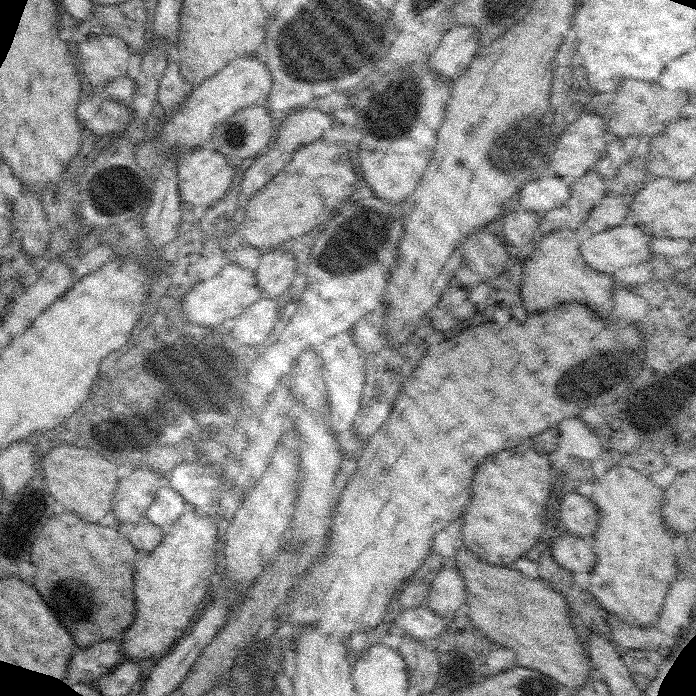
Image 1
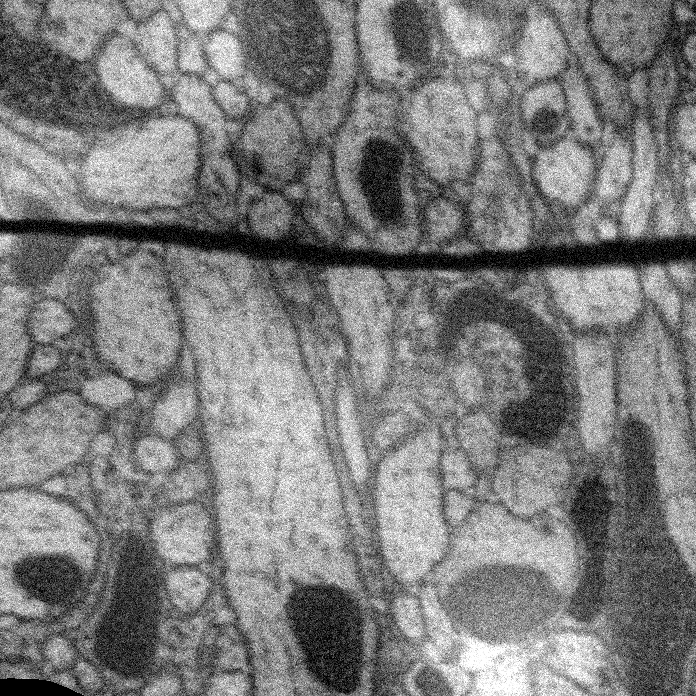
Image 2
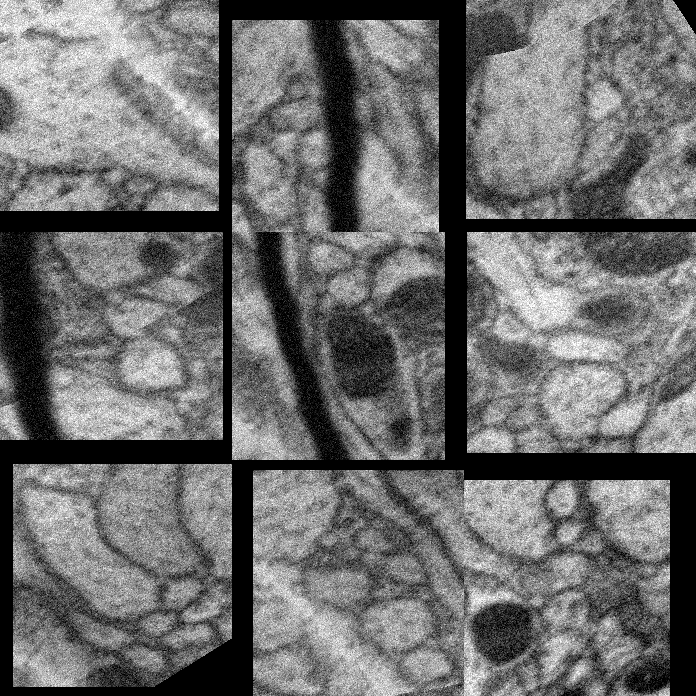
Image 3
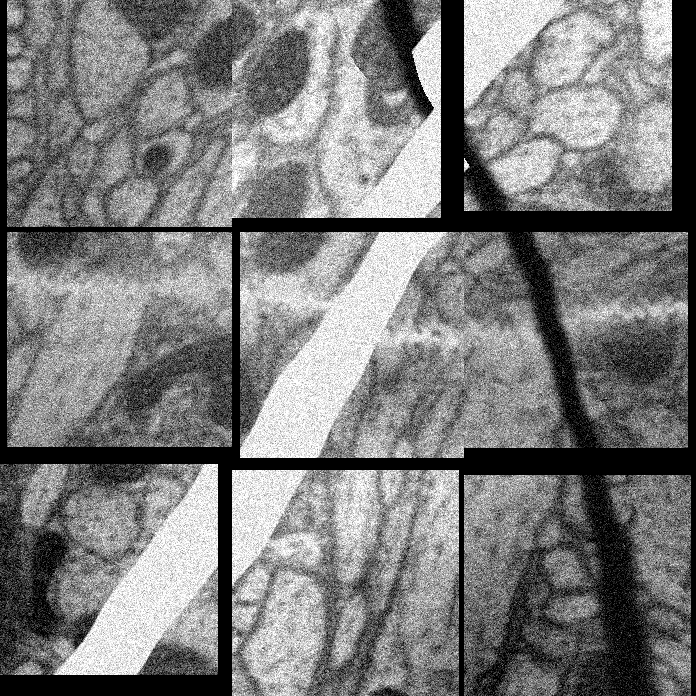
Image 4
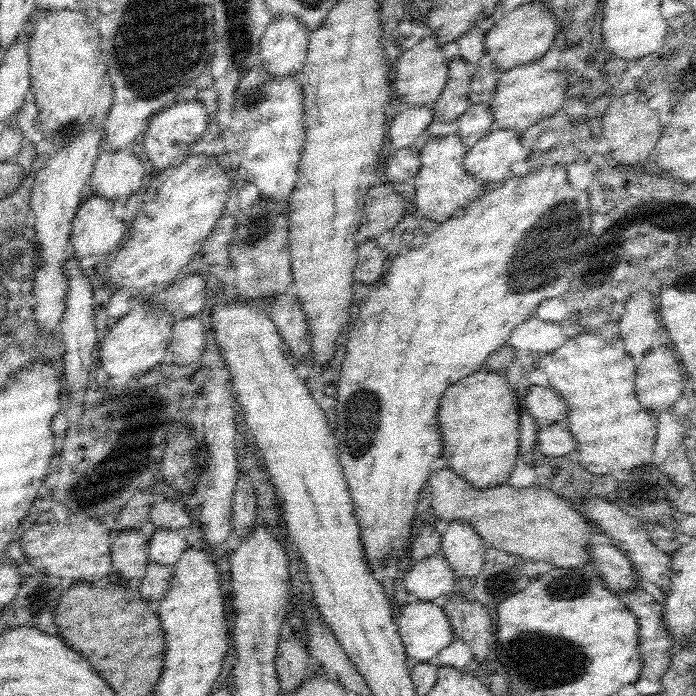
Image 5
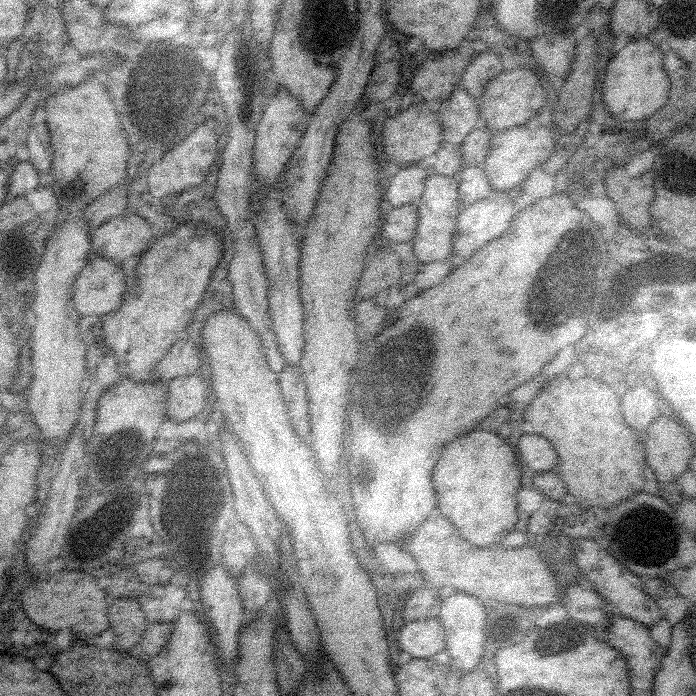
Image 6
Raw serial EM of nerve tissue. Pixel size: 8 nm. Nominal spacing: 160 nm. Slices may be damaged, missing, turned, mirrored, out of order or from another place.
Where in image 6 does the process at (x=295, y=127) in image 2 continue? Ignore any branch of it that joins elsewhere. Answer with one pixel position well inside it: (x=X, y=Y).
(x=381, y=271)

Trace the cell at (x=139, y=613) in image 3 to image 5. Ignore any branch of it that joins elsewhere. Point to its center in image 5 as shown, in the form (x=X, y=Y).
(x=193, y=613)

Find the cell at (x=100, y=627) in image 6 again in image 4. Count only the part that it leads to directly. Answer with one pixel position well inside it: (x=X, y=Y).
(x=107, y=522)

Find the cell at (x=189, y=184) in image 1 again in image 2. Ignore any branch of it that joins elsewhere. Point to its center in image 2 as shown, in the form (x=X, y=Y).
(x=565, y=174)

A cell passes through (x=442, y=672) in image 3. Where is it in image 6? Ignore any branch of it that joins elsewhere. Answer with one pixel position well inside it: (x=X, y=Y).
(x=407, y=186)

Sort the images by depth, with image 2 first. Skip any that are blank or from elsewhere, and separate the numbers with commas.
2, 4, 1, 5, 6, 3

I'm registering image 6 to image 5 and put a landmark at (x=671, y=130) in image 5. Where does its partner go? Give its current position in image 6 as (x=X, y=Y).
(x=679, y=180)

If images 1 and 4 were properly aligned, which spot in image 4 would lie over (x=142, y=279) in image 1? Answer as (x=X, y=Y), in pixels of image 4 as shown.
(x=114, y=310)

